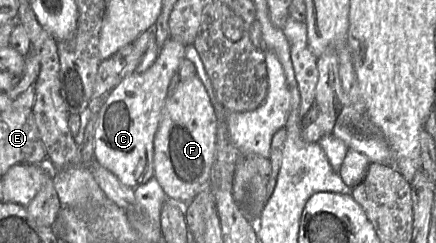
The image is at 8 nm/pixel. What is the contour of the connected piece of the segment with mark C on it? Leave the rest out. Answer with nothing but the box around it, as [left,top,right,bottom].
[94,37,186,189]

